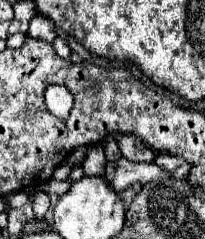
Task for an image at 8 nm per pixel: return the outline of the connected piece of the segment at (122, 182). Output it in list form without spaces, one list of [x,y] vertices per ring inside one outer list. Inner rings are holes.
[[[119,158],[117,162],[107,162],[105,164],[105,174],[103,178],[109,182],[109,186],[115,192],[123,192],[131,188],[133,184],[147,184],[153,180],[165,180],[171,178],[169,172],[161,170],[157,164],[135,164],[129,162],[127,158]]]

